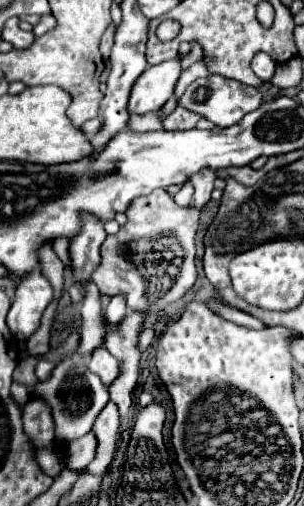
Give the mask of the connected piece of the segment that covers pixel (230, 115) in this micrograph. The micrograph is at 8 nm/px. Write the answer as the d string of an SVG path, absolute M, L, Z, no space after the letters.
M209 74L205 78L197 78L187 90L185 94L181 96L179 100L181 106L201 114L203 118L211 120L215 126L221 126L221 128L227 128L231 124L237 124L245 114L253 112L255 108L259 108L261 104L261 92L259 88L253 88L253 86L247 86L239 80L231 80L231 78L225 78L221 74Z

